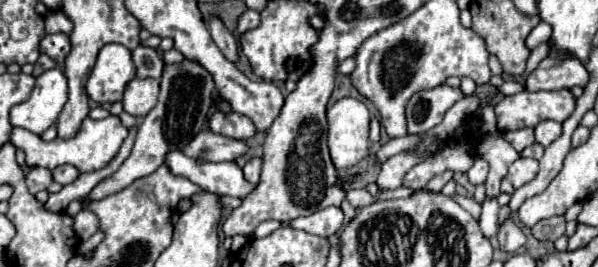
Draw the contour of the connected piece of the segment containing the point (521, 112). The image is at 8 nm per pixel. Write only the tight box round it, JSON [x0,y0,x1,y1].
[494,89,576,131]

